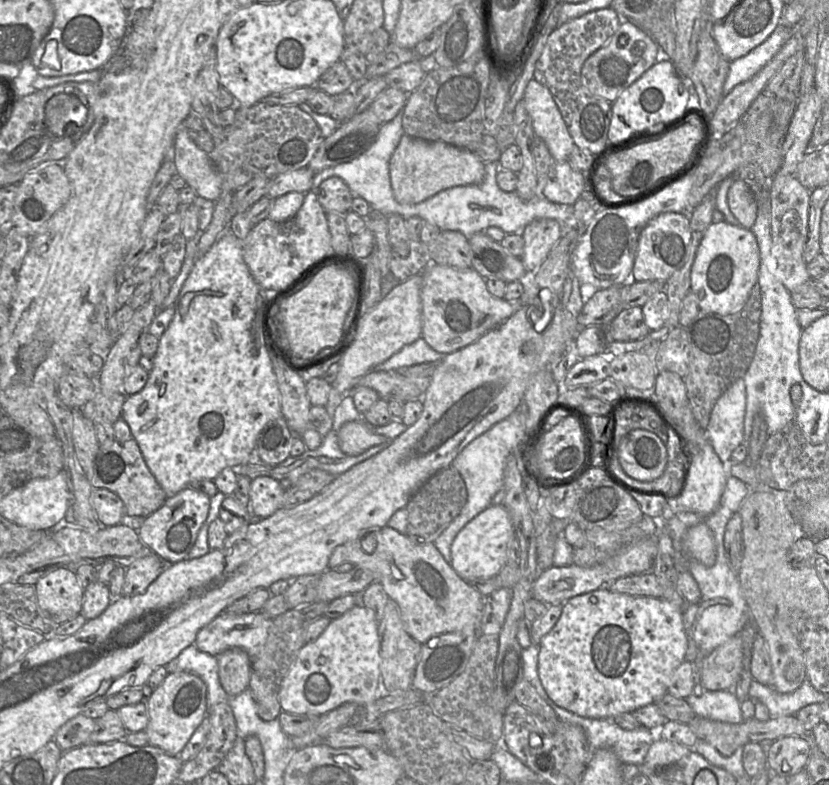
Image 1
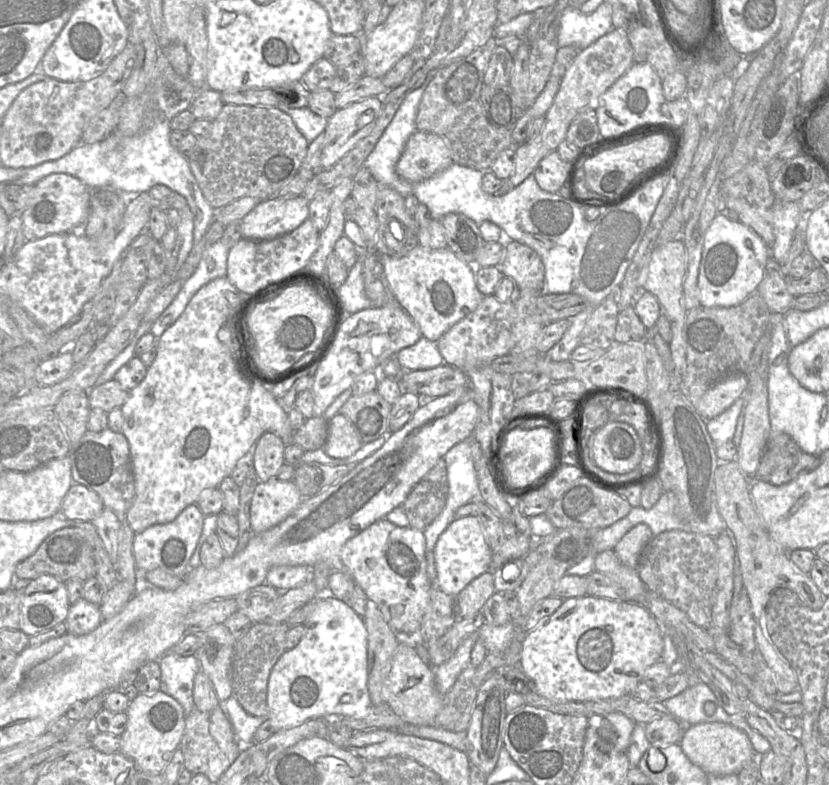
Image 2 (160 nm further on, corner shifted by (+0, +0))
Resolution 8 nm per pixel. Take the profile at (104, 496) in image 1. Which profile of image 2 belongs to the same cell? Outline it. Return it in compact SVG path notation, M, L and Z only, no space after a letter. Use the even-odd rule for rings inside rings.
M72 483L62 501L60 513L68 520L92 521L104 508L96 492L79 483Z

